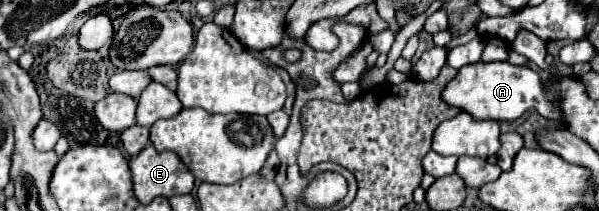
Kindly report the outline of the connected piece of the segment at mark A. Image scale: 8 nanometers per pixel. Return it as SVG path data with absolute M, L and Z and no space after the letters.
M477 62L463 66L443 90L443 100L449 106L465 110L477 120L515 120L529 108L537 110L549 122L565 120L557 106L547 98L539 74L527 66L513 66L509 62Z

